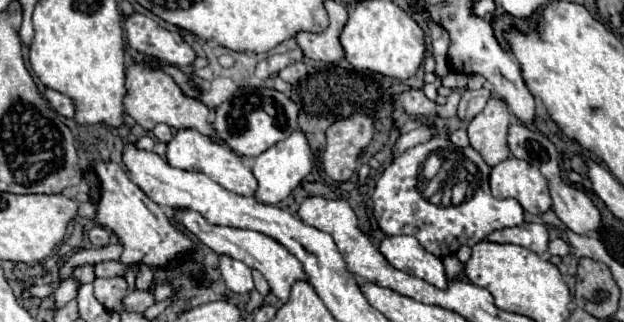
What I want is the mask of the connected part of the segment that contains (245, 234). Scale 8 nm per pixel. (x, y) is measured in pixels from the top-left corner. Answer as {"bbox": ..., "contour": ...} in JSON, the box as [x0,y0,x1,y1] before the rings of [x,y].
{"bbox":[182,210,308,302],"contour":[[[182,210],[182,224],[200,240],[204,242],[208,248],[212,248],[216,254],[226,254],[230,258],[236,258],[240,262],[244,262],[250,268],[256,268],[262,272],[262,276],[266,278],[266,282],[270,284],[272,292],[280,298],[280,302],[286,302],[290,296],[290,286],[296,280],[308,280],[302,264],[276,240],[268,238],[266,234],[254,232],[254,230],[240,230],[240,228],[226,228],[226,226],[212,226],[204,220],[202,214],[192,212],[192,210]]]}

